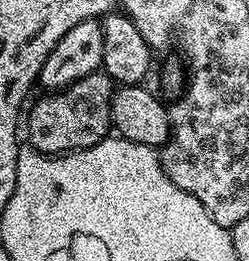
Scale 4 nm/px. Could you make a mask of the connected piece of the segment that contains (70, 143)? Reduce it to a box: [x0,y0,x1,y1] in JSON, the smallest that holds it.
[26,73,114,155]

